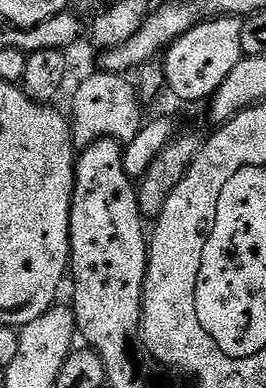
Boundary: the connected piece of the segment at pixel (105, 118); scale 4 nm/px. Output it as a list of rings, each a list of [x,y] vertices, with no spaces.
[[[97,71],[80,85],[68,104],[74,149],[82,151],[102,137],[109,137],[125,145],[138,135],[138,131],[144,124],[144,118],[142,118],[142,107],[136,91],[128,80],[130,79],[123,74]]]

